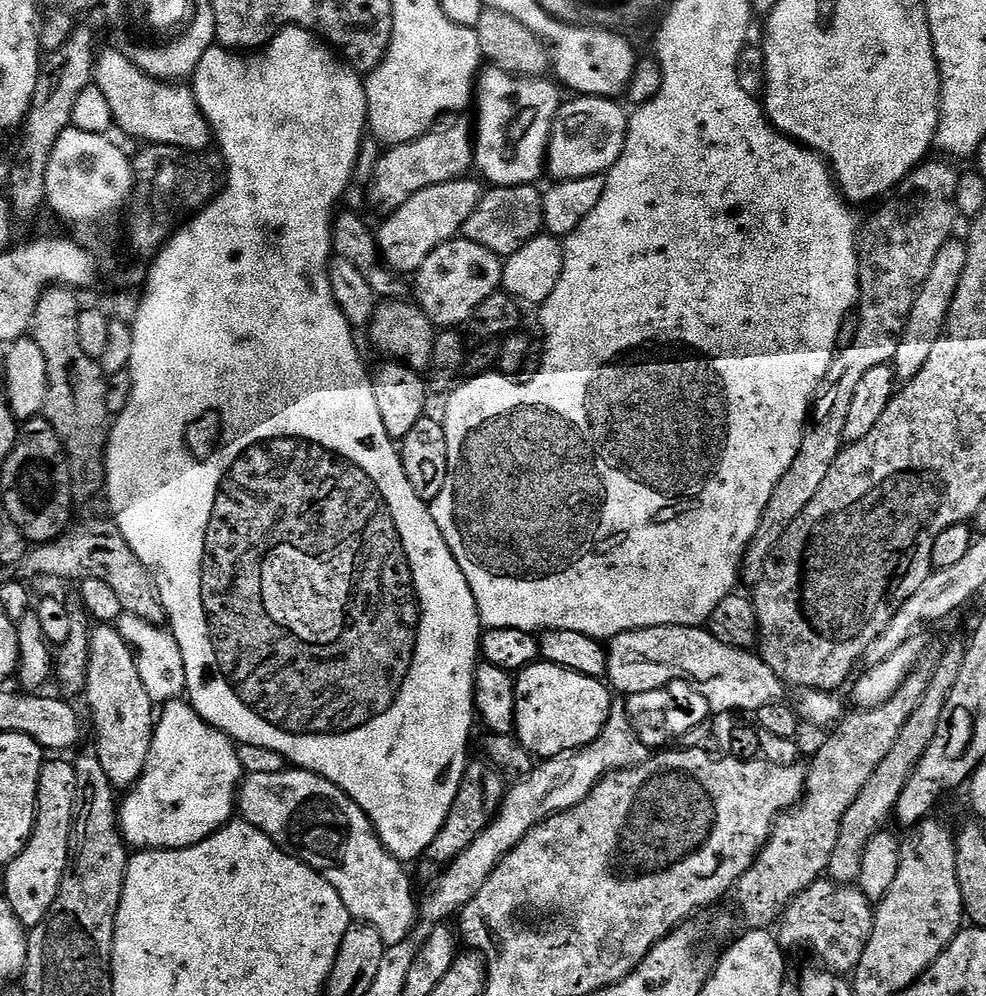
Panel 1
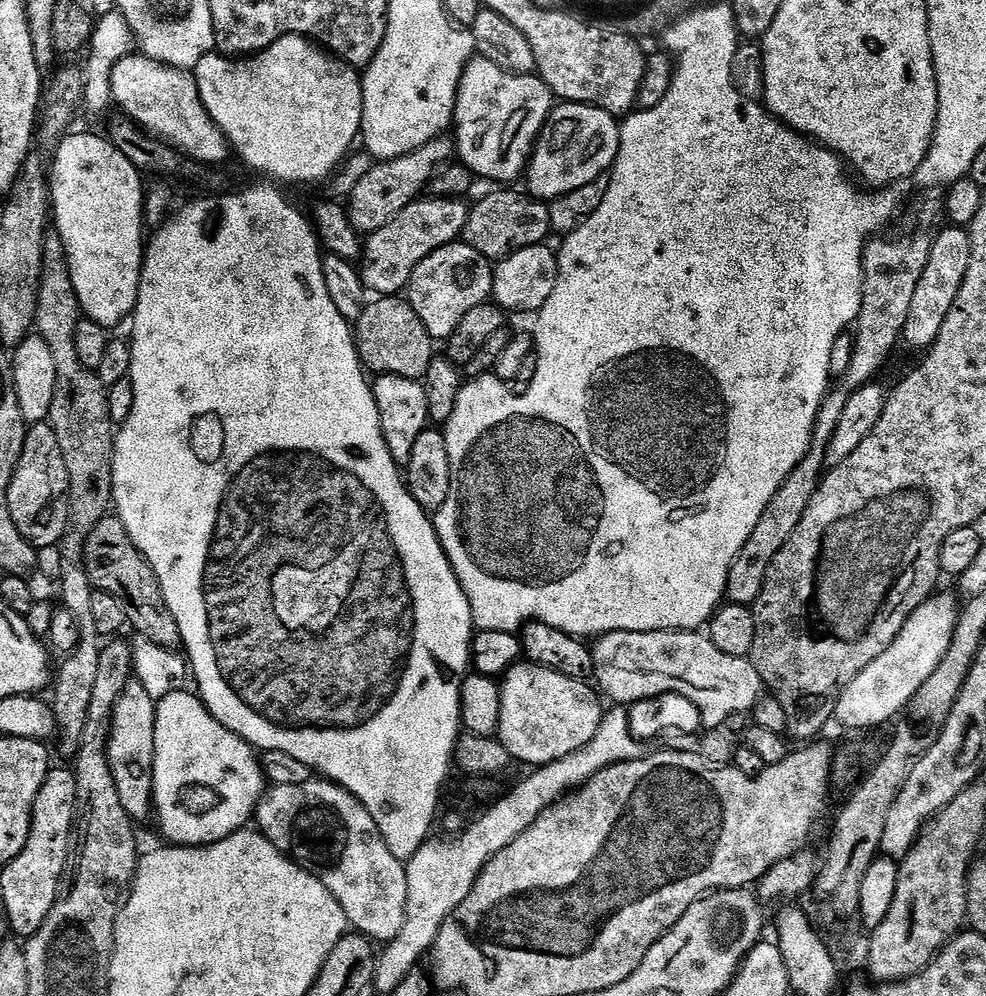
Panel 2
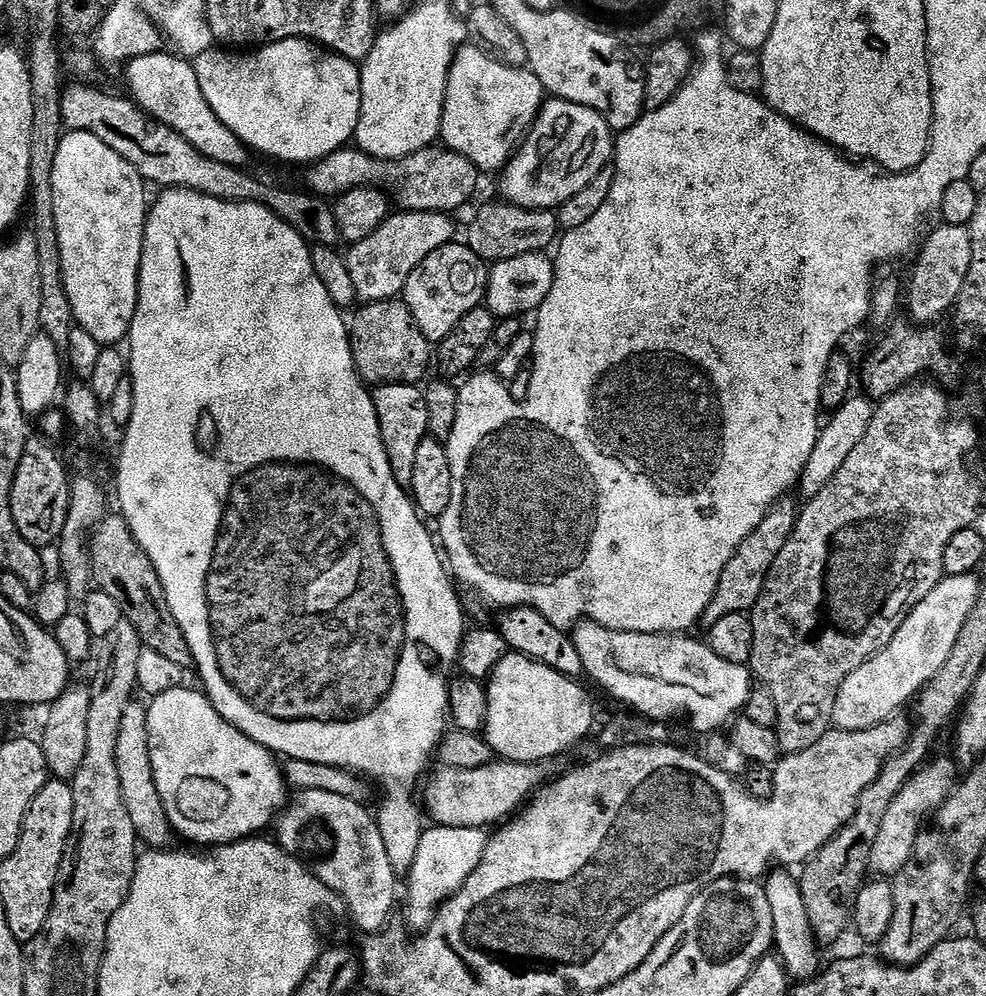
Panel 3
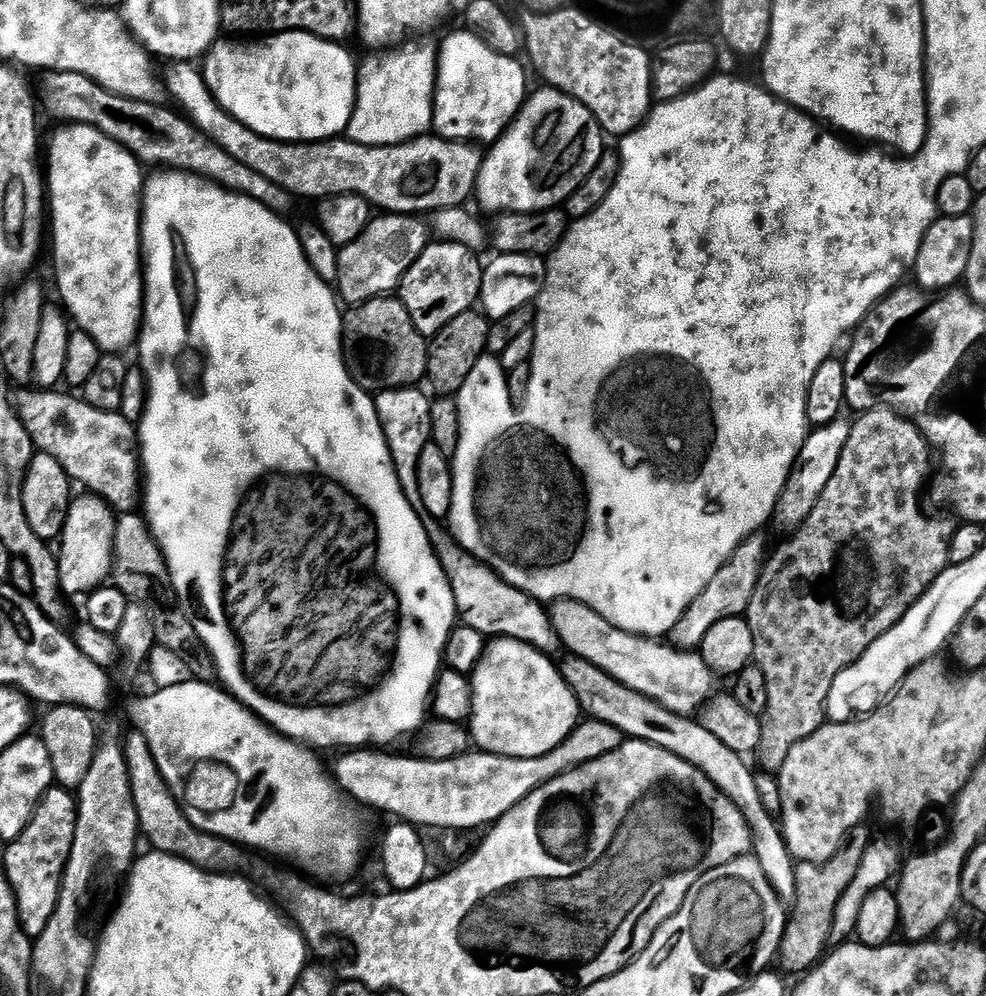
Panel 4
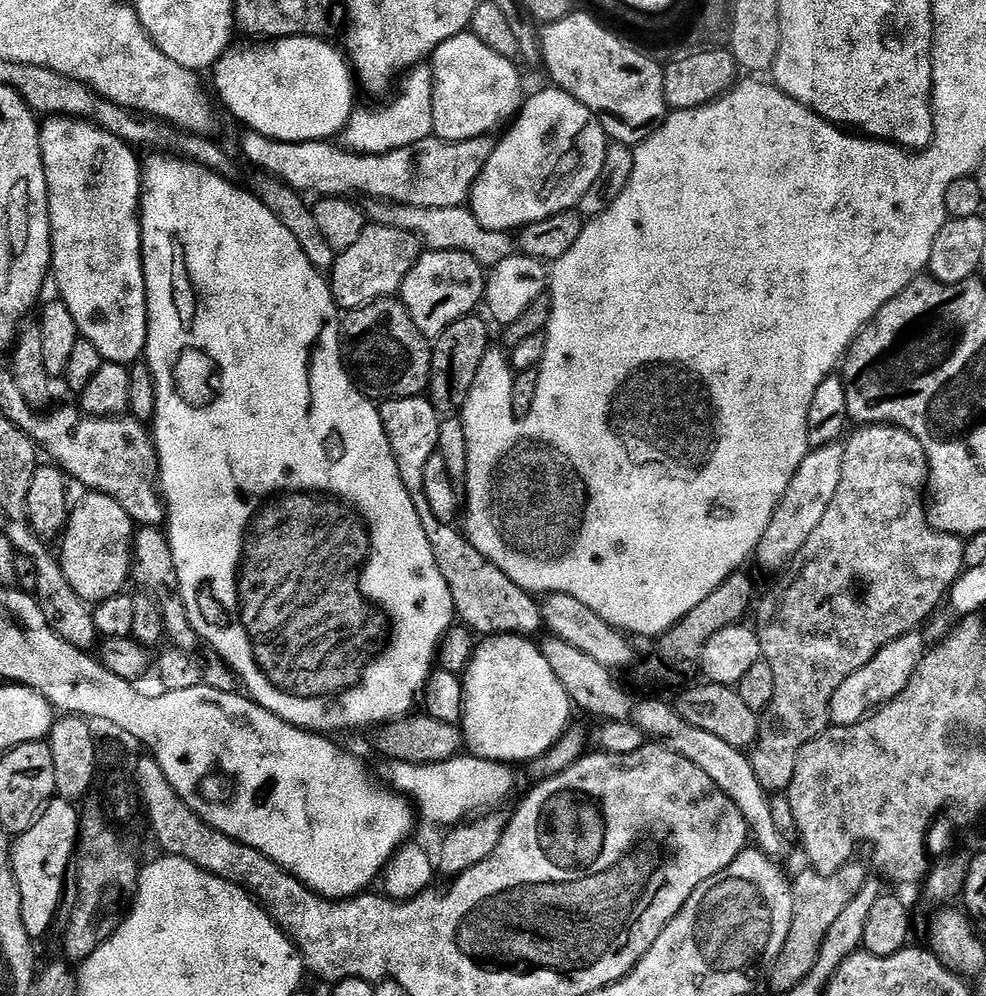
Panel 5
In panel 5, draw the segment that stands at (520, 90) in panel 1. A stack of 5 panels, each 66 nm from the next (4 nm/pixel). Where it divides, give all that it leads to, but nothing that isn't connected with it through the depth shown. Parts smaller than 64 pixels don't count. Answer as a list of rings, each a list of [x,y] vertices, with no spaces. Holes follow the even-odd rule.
[[[471,31],[442,42],[430,57],[432,130],[438,140],[479,140],[499,124],[507,125],[522,107],[520,72],[513,61],[482,46]]]

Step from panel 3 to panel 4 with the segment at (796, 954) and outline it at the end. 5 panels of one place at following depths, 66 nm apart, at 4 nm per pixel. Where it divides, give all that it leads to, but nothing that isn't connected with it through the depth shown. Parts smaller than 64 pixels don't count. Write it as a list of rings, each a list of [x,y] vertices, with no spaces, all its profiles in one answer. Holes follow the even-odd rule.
[[[569,655],[567,659],[565,664],[559,665],[559,670],[564,675],[564,681],[570,686],[574,698],[580,703],[581,713],[585,717],[614,726],[625,737],[645,740],[662,750],[670,750],[670,754],[678,754],[678,758],[702,770],[702,774],[706,774],[714,781],[724,796],[730,798],[734,806],[745,816],[752,831],[754,858],[762,866],[770,886],[774,886],[782,901],[795,901],[797,861],[788,853],[781,825],[777,821],[776,824],[772,821],[772,816],[768,813],[763,798],[760,797],[756,776],[748,769],[749,761],[745,757],[734,754],[730,746],[718,742],[718,738],[710,734],[710,730],[703,722],[694,722],[692,718],[661,707],[655,701],[629,690],[624,684],[617,683],[605,672],[598,670],[596,666],[582,658]]]

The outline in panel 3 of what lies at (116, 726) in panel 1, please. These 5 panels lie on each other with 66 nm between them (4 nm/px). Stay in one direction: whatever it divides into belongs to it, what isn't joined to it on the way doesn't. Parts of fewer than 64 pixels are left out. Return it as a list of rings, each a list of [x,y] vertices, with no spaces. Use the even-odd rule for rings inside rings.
[[[132,702],[118,731],[117,744],[118,779],[122,782],[122,802],[126,802],[126,811],[141,845],[149,844],[152,850],[168,850],[173,847],[174,824],[168,821],[169,805],[162,802],[158,786],[154,782],[154,766],[150,762],[150,738],[148,737],[148,710],[142,703]]]

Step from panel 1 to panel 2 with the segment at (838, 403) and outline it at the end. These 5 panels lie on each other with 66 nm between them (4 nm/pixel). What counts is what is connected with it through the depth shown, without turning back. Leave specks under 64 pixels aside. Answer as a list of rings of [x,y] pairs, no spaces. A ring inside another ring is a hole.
[[[920,195],[924,196],[918,197],[913,202],[912,209],[909,210],[908,217],[904,220],[904,225],[893,236],[884,234],[879,238],[869,239],[868,243],[864,246],[862,306],[860,307],[860,313],[854,325],[856,349],[850,358],[850,370],[846,370],[846,374],[837,383],[840,385],[837,388],[835,385],[825,395],[824,399],[821,400],[820,408],[816,412],[816,421],[812,427],[812,447],[809,448],[806,458],[789,474],[786,482],[782,482],[782,486],[778,486],[778,494],[774,494],[774,498],[770,498],[770,506],[766,506],[762,518],[758,518],[758,526],[754,526],[754,534],[750,534],[746,546],[742,546],[738,558],[730,566],[726,596],[731,603],[749,606],[755,605],[758,594],[762,594],[762,586],[766,582],[766,570],[770,570],[770,562],[774,562],[778,550],[782,550],[782,546],[786,546],[790,534],[794,534],[794,530],[798,530],[798,522],[802,522],[802,514],[806,514],[806,506],[810,506],[810,502],[818,490],[820,481],[825,475],[828,440],[834,438],[834,432],[838,430],[838,420],[842,418],[842,410],[846,410],[846,402],[850,402],[850,398],[859,390],[862,384],[877,379],[876,371],[891,358],[892,351],[895,350],[896,343],[900,340],[900,335],[902,335],[901,340],[905,335],[908,319],[912,317],[910,314],[910,302],[914,302],[914,290],[918,290],[918,282],[922,278],[922,270],[926,270],[926,262],[930,262],[930,250],[932,249],[934,233],[938,228],[936,219],[941,219],[942,216],[942,204],[939,199],[936,201],[932,197],[935,195]]]

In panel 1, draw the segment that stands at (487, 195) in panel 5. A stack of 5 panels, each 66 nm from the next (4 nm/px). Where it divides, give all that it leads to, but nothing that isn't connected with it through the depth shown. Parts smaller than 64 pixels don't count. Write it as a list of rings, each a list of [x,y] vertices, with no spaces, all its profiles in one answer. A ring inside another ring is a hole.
[[[576,96],[569,104],[568,101],[561,103],[552,123],[546,157],[546,172],[549,177],[552,175],[553,181],[599,176],[607,173],[608,169],[614,166],[614,162],[618,162],[626,142],[629,113],[623,112],[616,104],[619,103],[615,99],[606,96]]]

